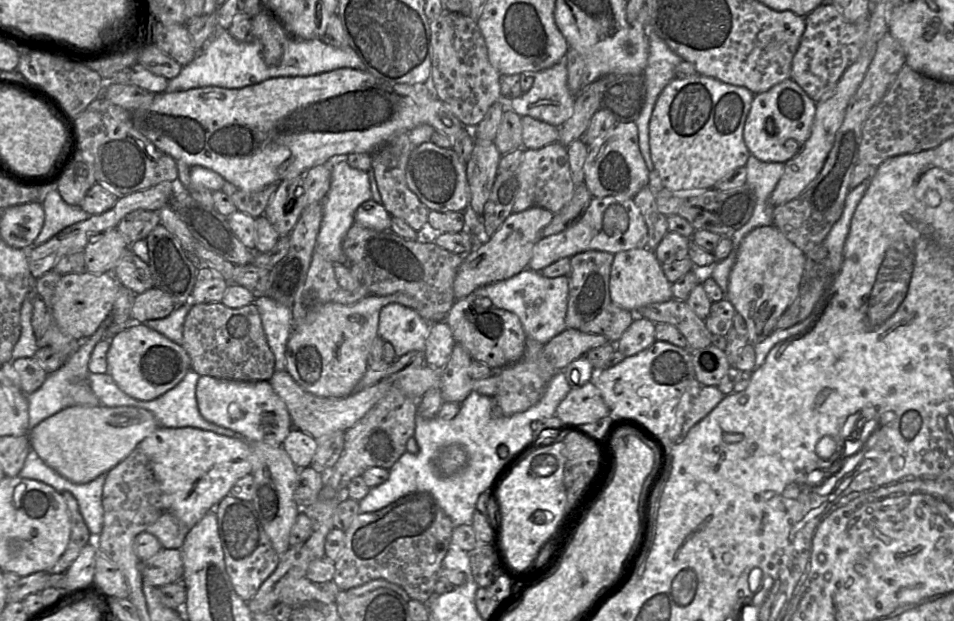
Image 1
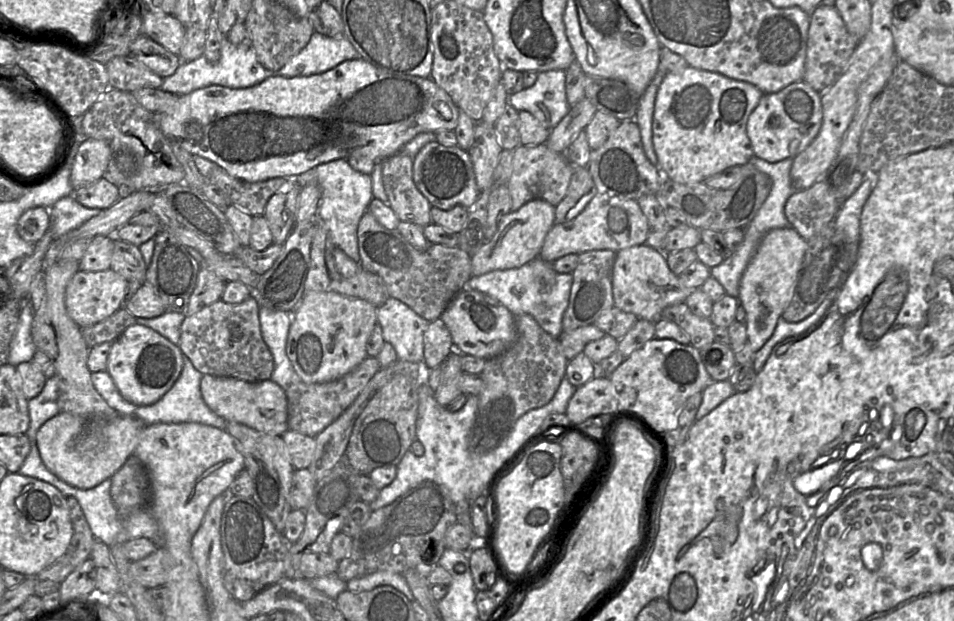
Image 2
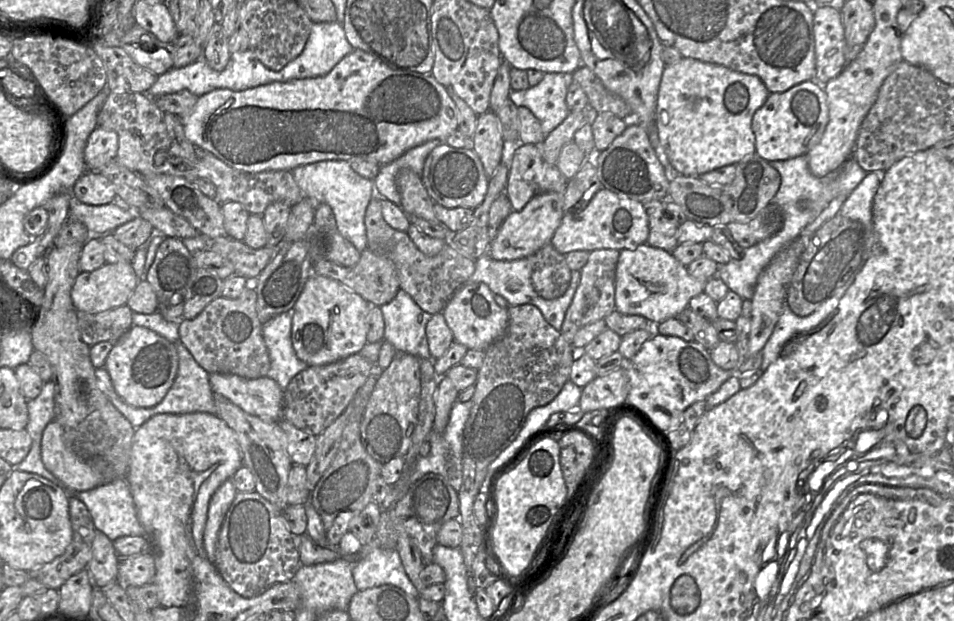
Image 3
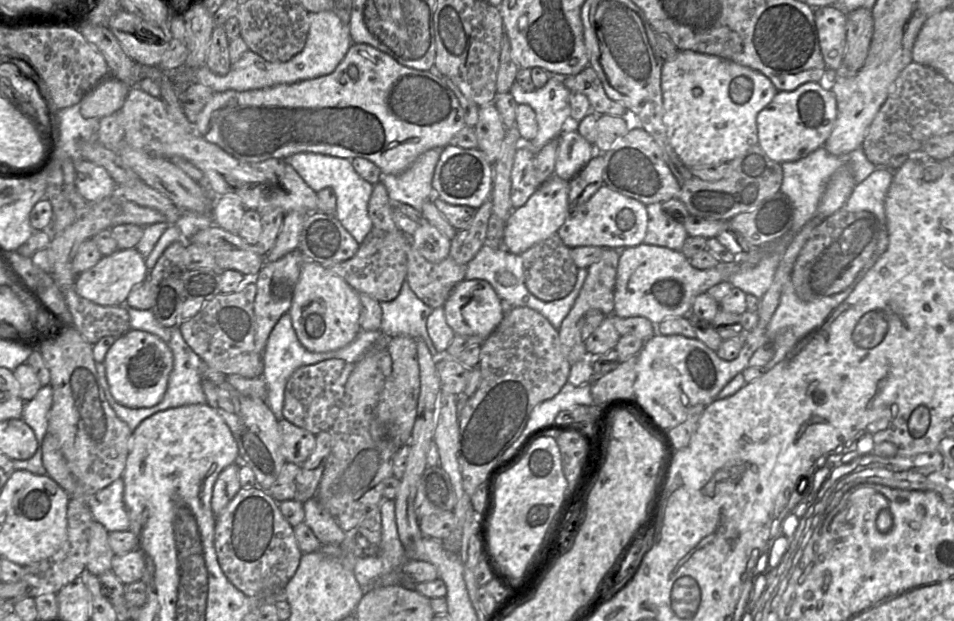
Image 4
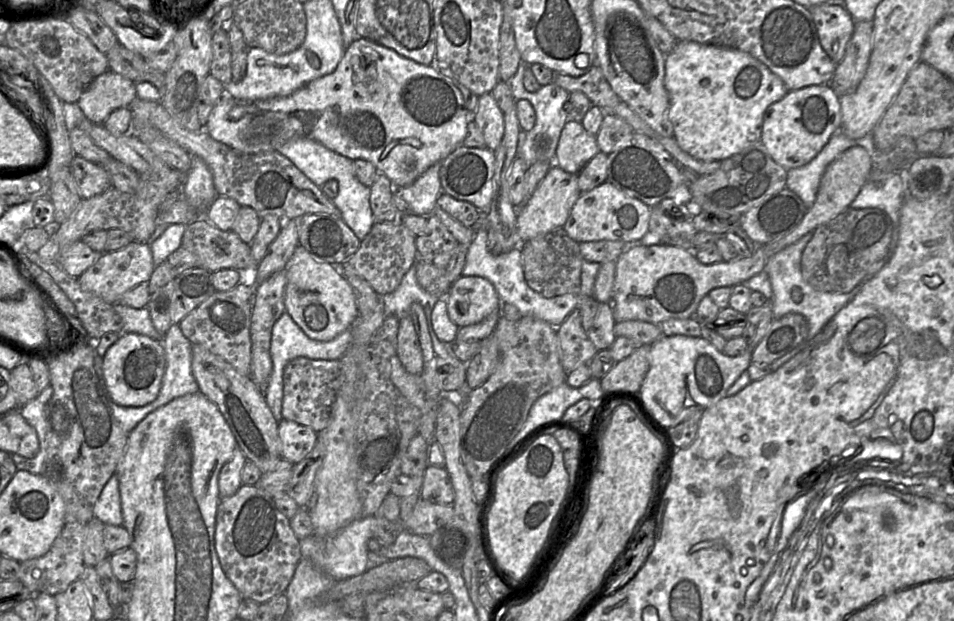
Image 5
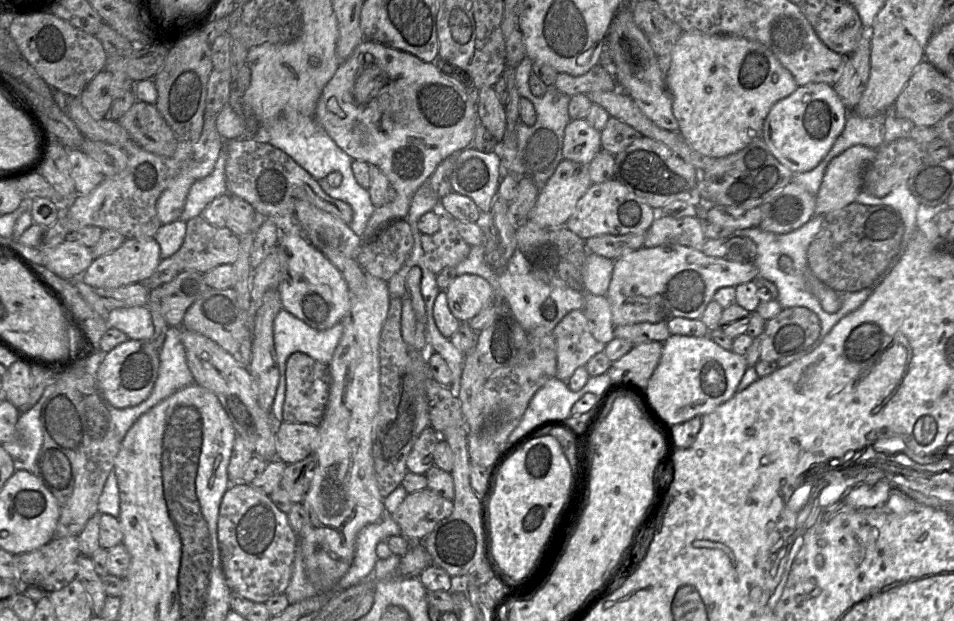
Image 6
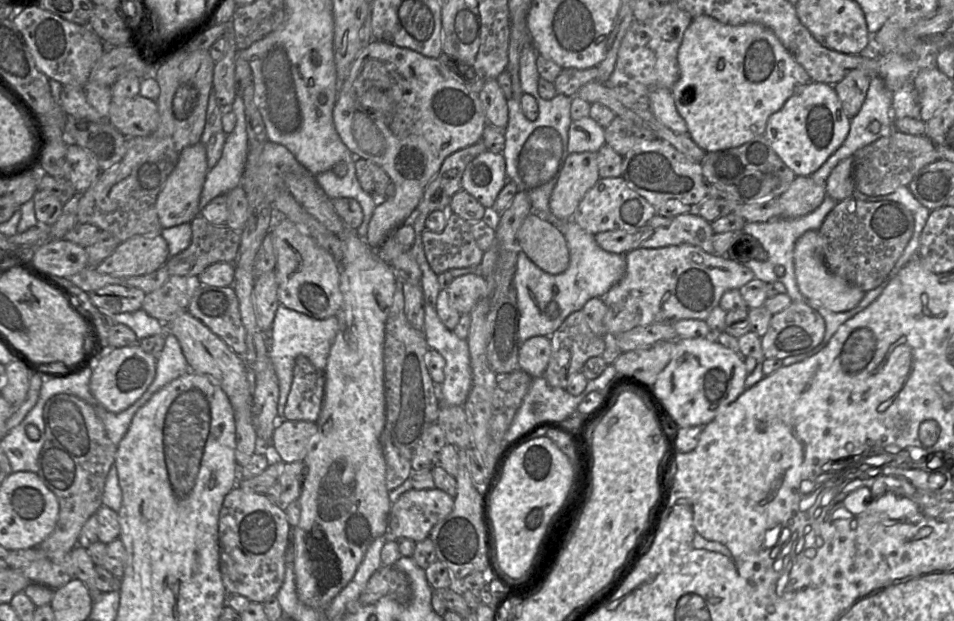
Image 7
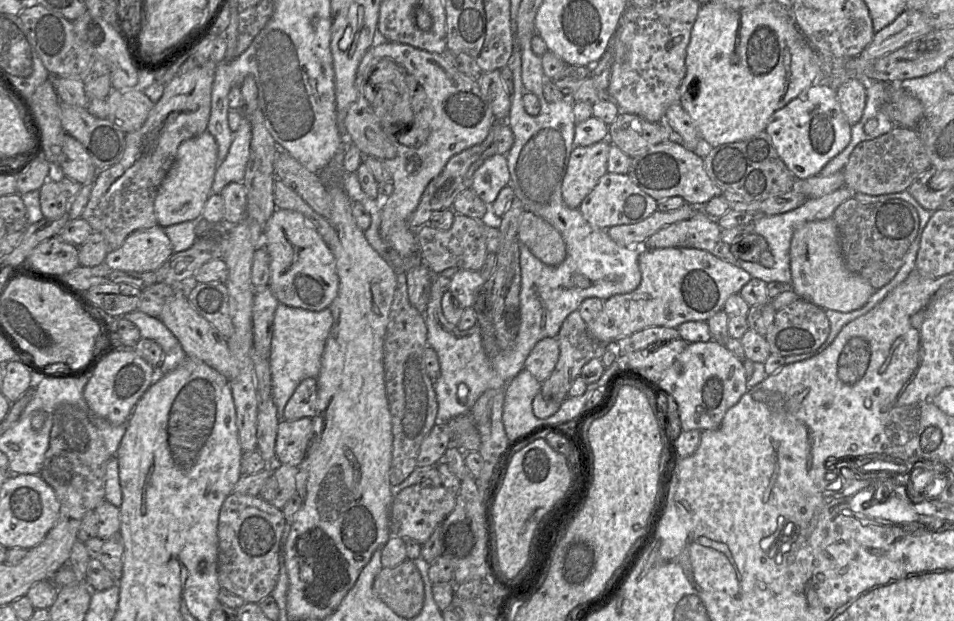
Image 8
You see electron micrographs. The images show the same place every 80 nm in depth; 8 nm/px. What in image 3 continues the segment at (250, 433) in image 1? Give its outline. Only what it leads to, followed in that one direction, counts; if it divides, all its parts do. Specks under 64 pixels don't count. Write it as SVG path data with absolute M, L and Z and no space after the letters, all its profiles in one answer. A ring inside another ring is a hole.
M210 373L209 384L215 395L225 397L250 415L271 422L283 419L284 391L268 376L251 379Z

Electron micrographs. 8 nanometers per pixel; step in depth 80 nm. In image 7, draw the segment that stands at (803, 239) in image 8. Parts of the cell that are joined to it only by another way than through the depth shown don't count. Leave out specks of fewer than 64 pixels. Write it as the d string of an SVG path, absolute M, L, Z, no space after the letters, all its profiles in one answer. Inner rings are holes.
M808 230L796 240L793 263L798 289L804 297L820 303L829 311L851 310L859 304L866 292L829 272L824 261L824 247L825 238L818 230Z

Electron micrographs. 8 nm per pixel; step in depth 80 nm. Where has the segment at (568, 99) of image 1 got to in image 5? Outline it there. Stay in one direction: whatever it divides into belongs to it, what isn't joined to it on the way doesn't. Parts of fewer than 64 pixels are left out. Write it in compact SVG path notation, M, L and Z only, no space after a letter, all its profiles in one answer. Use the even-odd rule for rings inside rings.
M521 63L516 73L509 80L509 86L516 101L528 100L536 113L534 127L530 131L520 130L518 137L517 157L522 158L529 166L537 161L555 162L556 148L558 141L569 117L565 110L565 104L569 97L569 92L558 86L554 81L541 86L536 92L528 92L523 84L525 63Z

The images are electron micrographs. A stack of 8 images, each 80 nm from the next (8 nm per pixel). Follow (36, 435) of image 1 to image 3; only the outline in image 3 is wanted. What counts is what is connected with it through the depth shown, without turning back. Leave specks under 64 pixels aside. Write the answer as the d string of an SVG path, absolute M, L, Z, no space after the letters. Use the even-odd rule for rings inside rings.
M55 420L43 431L41 458L45 468L69 491L86 491L102 483L93 467L67 446L64 429Z

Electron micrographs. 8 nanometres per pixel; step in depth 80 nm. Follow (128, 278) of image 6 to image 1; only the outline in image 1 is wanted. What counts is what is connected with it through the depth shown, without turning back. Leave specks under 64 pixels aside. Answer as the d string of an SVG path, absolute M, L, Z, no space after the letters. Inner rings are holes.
M84 271L62 275L53 296L52 308L52 317L59 329L76 340L92 335L112 310L119 284L112 272L93 274Z

